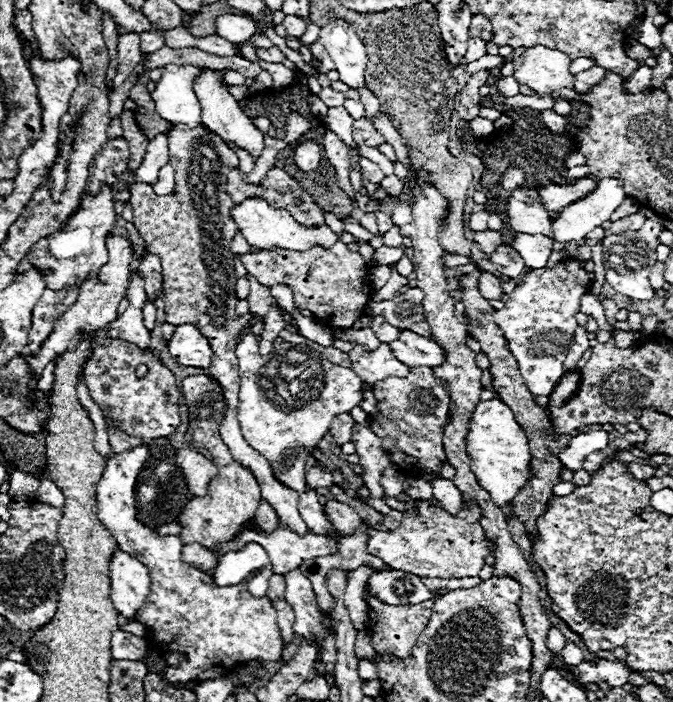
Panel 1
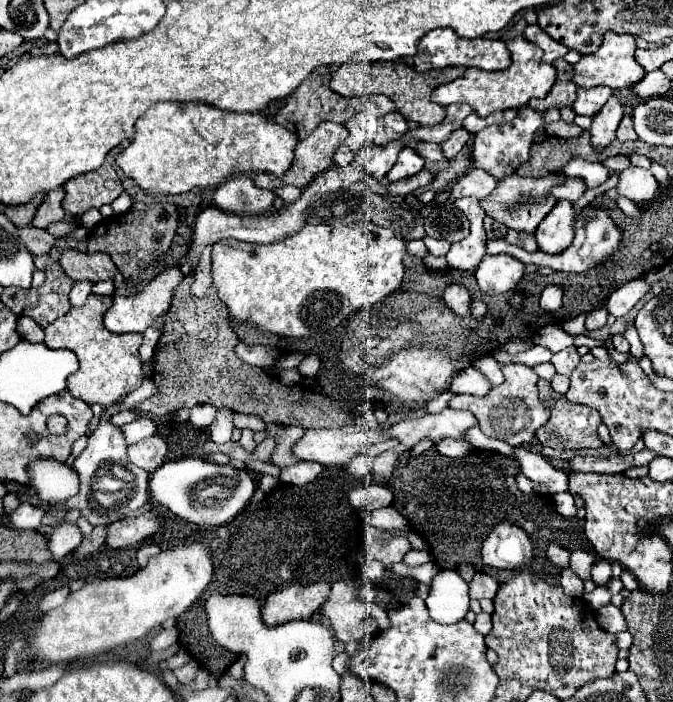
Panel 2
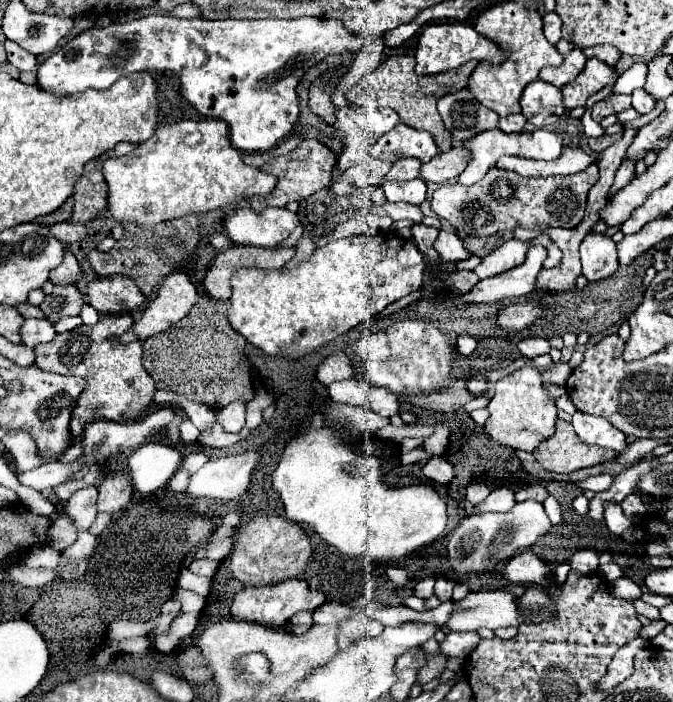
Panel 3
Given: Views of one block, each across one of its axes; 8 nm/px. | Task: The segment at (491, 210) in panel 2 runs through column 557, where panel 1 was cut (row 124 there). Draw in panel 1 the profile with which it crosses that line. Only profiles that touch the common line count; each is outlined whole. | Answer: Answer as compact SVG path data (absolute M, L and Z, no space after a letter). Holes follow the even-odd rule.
M174 124L168 138L170 164L176 170L176 188L174 194L158 196L147 184L130 184L130 204L134 208L134 224L142 232L146 246L152 254L156 254L162 262L164 274L164 310L168 324L190 322L206 334L212 350L214 364L208 372L222 386L226 400L226 414L220 422L220 434L226 442L228 450L234 452L234 460L242 462L242 466L250 468L256 482L260 484L260 494L274 512L278 520L286 524L296 534L304 534L308 528L298 512L298 492L282 486L270 468L270 462L262 458L240 432L238 422L238 360L236 360L236 344L240 340L240 332L250 326L250 316L236 314L236 270L234 270L234 254L230 250L230 242L238 234L238 226L234 218L230 218L230 200L226 192L226 176L232 168L238 166L238 156L234 150L226 146L226 142L208 130L204 124L196 128L188 128L186 124Z

